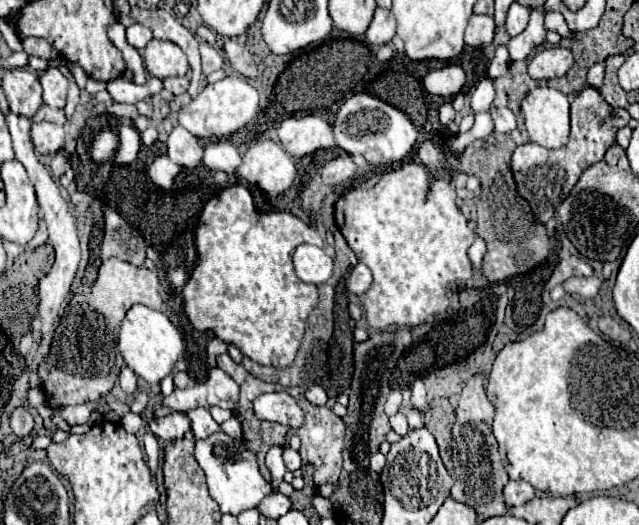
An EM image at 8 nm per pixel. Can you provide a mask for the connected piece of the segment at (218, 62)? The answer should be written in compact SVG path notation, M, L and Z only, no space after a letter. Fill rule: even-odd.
M201 41L199 53L201 53L201 65L203 65L203 73L205 75L209 75L209 73L213 73L213 71L223 67L223 55L213 45Z

